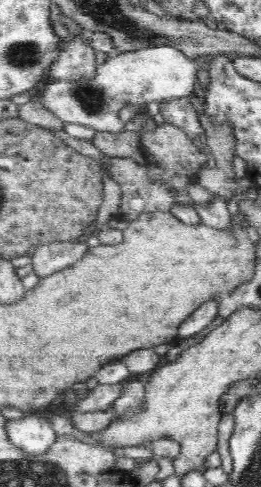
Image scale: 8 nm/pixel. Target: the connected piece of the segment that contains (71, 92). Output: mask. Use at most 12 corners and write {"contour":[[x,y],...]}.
{"contour":[[169,45],[109,55],[91,79],[52,80],[64,124],[124,131],[124,107],[190,96],[199,64]]}

